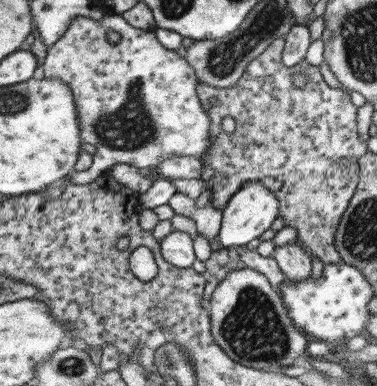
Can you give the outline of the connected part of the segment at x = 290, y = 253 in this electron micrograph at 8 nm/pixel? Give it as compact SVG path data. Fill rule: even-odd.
M298 241L274 249L270 255L290 281L303 281L312 272L311 257Z

